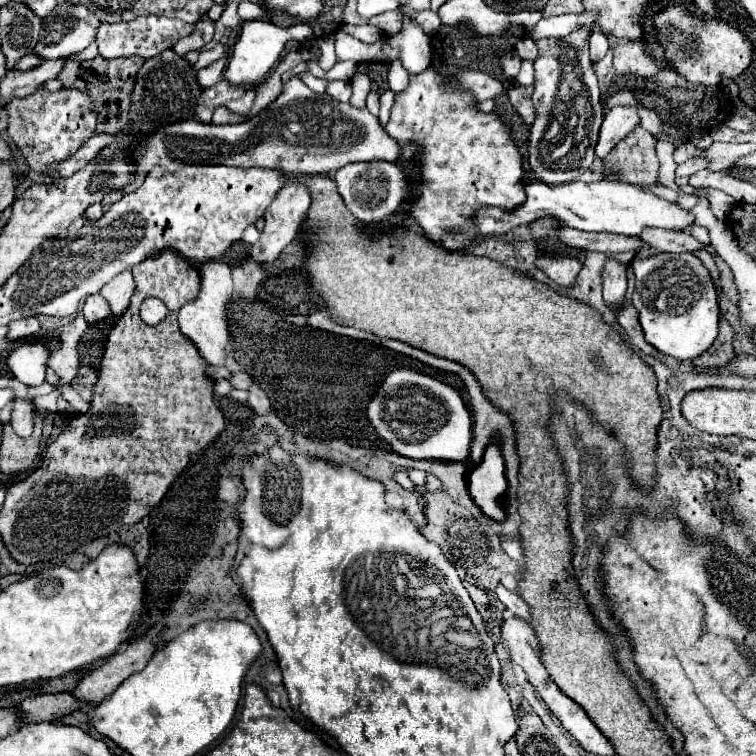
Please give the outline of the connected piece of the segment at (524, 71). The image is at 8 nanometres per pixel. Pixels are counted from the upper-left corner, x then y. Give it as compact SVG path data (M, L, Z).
M522 61L522 69L516 75L516 83L524 85L524 87L528 87L528 85L534 83L534 67L532 67L530 61Z

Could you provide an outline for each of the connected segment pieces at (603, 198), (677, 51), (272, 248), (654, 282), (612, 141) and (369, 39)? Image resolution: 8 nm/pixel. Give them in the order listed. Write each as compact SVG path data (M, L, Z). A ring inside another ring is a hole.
M602 179L598 183L564 183L564 185L546 185L542 181L534 181L526 187L528 199L524 205L514 209L512 213L506 213L498 207L480 209L474 217L474 223L478 231L486 237L500 237L508 231L514 231L516 227L524 223L532 223L540 217L556 217L562 225L574 227L580 231L606 231L626 237L640 237L644 229L668 229L668 231L688 231L694 225L694 215L688 209L678 207L672 201L666 201L662 197L656 197L644 187L628 185L628 183L614 183L608 179Z
M668 5L662 13L650 17L658 41L666 49L666 59L676 73L694 85L716 87L724 77L742 75L752 61L752 45L732 25L718 19L698 19L684 5Z
M290 183L290 185L282 187L282 189L278 191L276 199L270 203L270 207L268 207L266 213L264 213L264 221L266 221L266 223L264 223L264 229L262 229L262 233L260 233L258 243L254 243L252 249L250 249L250 257L252 257L256 263L260 263L260 265L262 265L262 263L272 263L272 261L276 261L276 259L280 257L280 253L284 251L284 247L294 241L294 237L296 237L296 233L298 233L298 229L300 229L300 223L302 223L304 217L306 217L308 207L310 207L310 193L306 191L304 185L294 185L294 183Z
M656 253L648 259L634 259L636 275L634 307L640 313L640 325L646 341L660 353L676 359L694 359L702 355L718 335L718 295L708 269L692 253Z
M612 107L604 115L604 123L600 127L600 139L596 145L596 155L604 159L610 149L630 135L640 125L640 115L636 107Z
M364 23L364 25L342 25L340 31L344 31L346 35L352 35L364 43L376 43L380 39L380 29L370 25L370 23Z

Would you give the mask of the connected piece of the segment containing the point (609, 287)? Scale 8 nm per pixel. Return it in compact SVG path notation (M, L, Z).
M608 257L602 269L602 281L604 281L604 301L610 309L616 309L624 301L624 293L628 287L628 277L626 277L626 265Z

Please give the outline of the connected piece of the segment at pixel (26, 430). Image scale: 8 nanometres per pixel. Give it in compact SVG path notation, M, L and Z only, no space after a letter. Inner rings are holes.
M15 399L11 415L11 424L18 437L27 438L32 433L34 427L34 399Z

